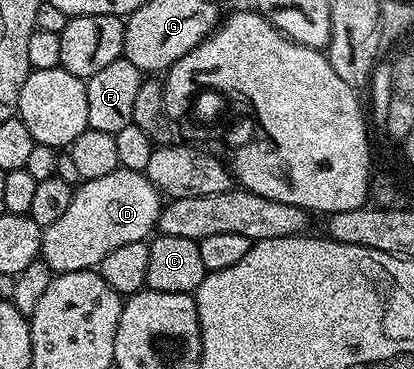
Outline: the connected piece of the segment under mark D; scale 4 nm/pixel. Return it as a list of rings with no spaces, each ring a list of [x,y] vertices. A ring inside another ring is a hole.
[[[118,167],[111,175],[81,181],[66,213],[56,223],[44,226],[40,260],[45,261],[54,274],[100,266],[107,251],[146,240],[156,230],[162,208],[163,195],[139,171]]]

